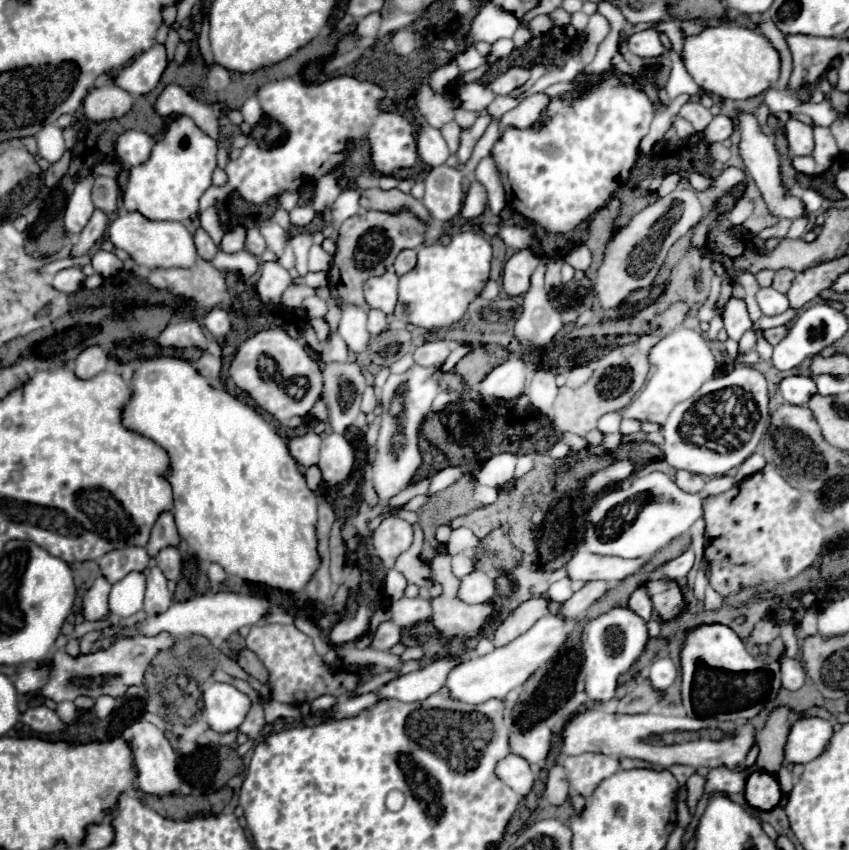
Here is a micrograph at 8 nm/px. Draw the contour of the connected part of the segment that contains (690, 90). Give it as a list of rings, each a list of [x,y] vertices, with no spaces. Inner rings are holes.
[[[672,50],[670,52],[670,60],[672,60],[672,74],[670,74],[670,80],[666,84],[666,92],[670,96],[670,100],[674,100],[678,94],[698,94],[700,92],[700,86],[692,80],[692,76],[686,72],[680,56]]]

